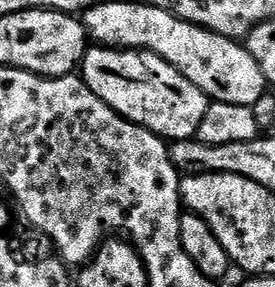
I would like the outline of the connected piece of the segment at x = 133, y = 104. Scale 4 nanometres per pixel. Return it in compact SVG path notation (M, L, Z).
M89 46L84 54L82 64L82 78L97 97L110 109L114 109L122 118L145 127L165 141L188 141L195 136L198 125L202 125L202 117L206 117L206 109L209 105L209 97L198 89L174 65L170 65L162 57L158 57L152 51L130 51L119 47Z

